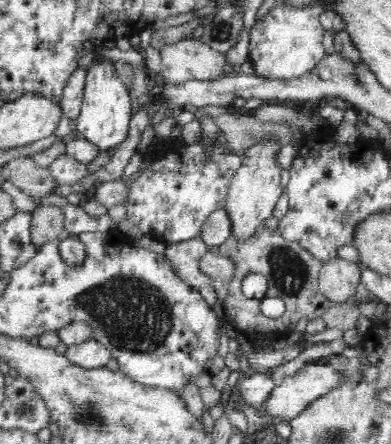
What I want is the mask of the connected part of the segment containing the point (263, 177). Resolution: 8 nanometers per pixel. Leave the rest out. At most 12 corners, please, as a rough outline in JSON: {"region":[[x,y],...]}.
{"region":[[257,144],[237,170],[224,210],[230,238],[251,242],[285,194],[279,146]]}

